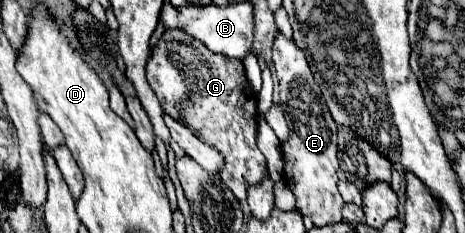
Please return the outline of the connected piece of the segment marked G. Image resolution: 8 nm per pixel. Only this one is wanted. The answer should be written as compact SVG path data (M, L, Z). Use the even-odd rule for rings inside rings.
M168 28L150 52L146 80L166 114L182 122L182 126L224 156L224 166L218 176L232 194L244 202L248 188L268 178L268 166L264 154L256 146L258 106L242 60L214 54L202 42L190 38L190 34Z

